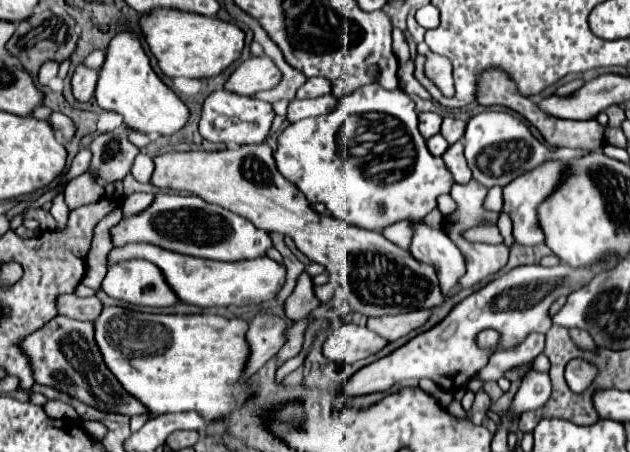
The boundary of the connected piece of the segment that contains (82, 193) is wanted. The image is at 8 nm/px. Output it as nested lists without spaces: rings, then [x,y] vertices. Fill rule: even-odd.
[[[85,172],[77,178],[73,178],[65,188],[65,204],[73,210],[77,206],[101,200],[105,196],[103,186],[99,186],[91,172]]]

